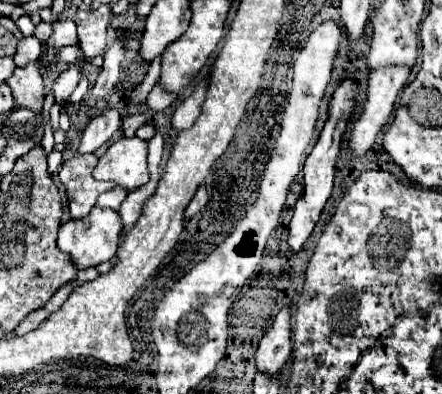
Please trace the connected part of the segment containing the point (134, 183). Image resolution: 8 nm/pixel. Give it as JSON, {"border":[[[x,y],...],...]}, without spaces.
{"border":[[[132,137],[132,139],[118,139],[108,147],[108,151],[100,157],[94,179],[100,181],[112,181],[126,191],[134,191],[140,185],[148,183],[150,173],[146,167],[146,155],[148,155],[148,143]]]}

